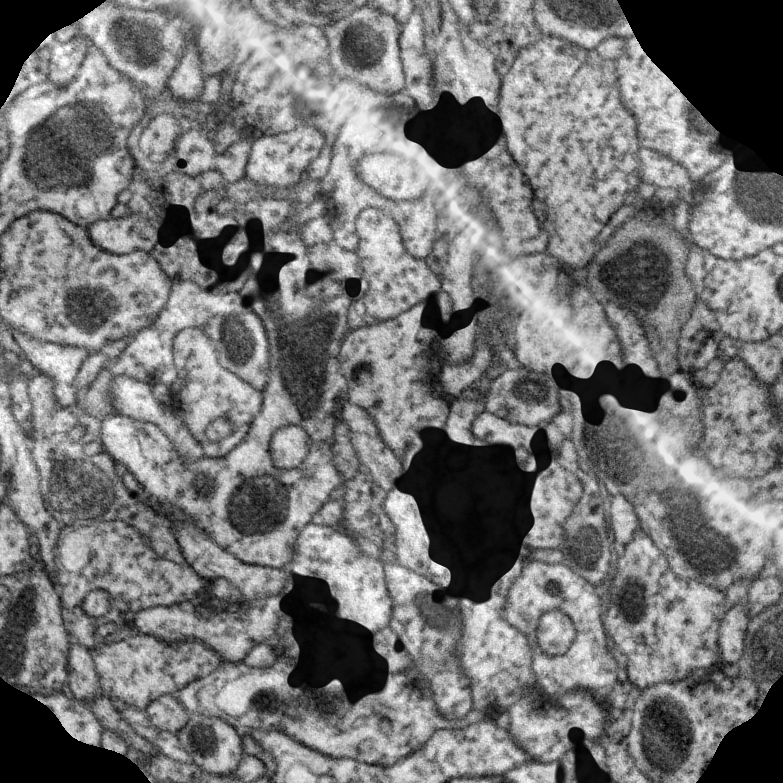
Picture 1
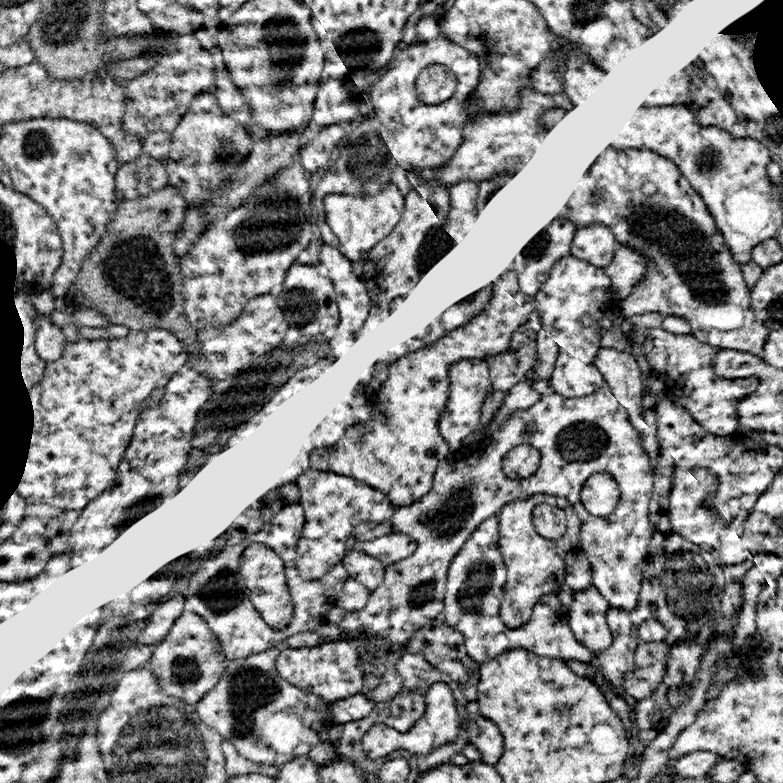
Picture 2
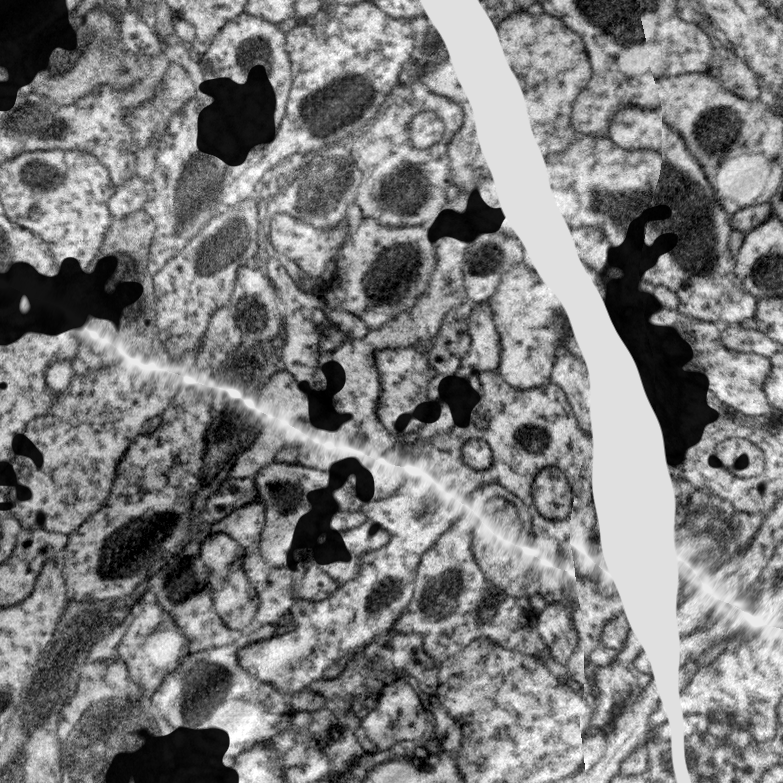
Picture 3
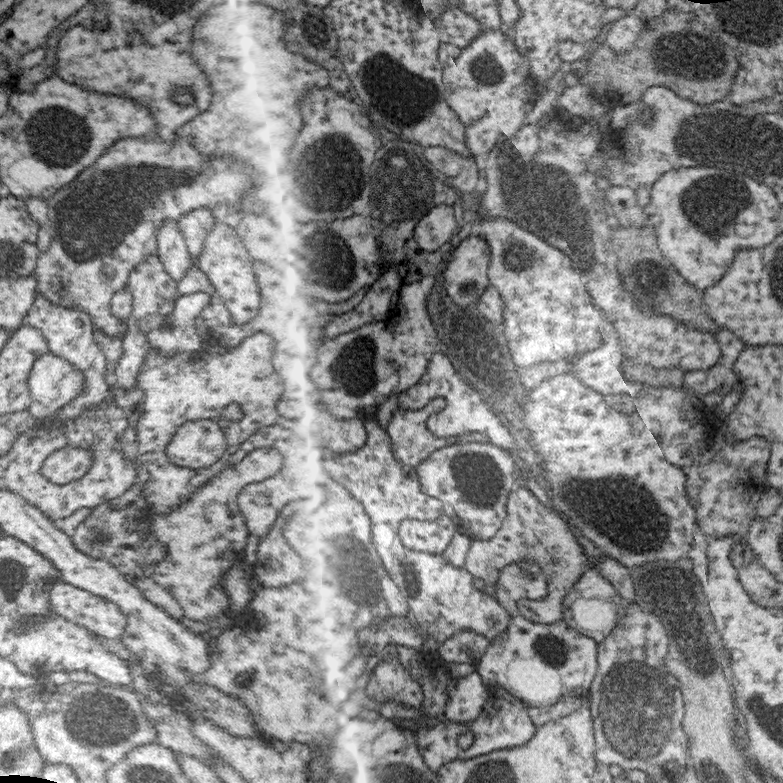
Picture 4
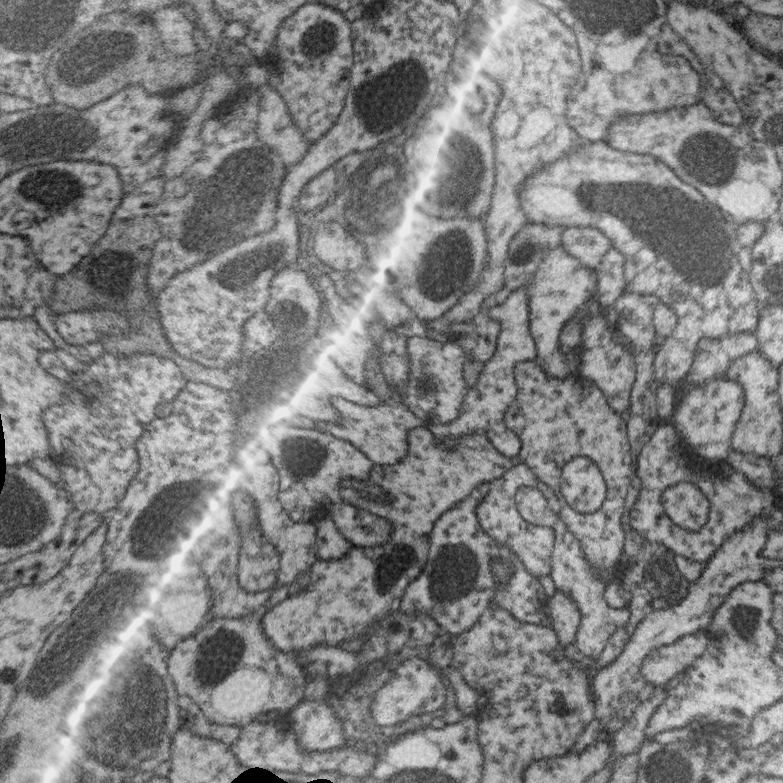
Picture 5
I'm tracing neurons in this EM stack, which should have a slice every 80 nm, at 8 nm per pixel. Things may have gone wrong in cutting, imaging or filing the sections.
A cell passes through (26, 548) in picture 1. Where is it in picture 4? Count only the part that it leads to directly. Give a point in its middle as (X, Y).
(12, 580)

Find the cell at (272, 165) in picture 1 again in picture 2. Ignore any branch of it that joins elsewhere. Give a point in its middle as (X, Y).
(580, 436)

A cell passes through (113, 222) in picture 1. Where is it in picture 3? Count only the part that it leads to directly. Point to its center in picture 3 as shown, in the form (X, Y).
(448, 731)

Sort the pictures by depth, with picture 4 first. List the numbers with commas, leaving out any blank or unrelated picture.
4, 5, 3, 2, 1

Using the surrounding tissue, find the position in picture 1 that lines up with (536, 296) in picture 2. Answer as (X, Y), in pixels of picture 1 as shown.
(383, 568)

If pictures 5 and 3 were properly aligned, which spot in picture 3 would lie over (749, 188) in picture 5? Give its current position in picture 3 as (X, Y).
(749, 167)

